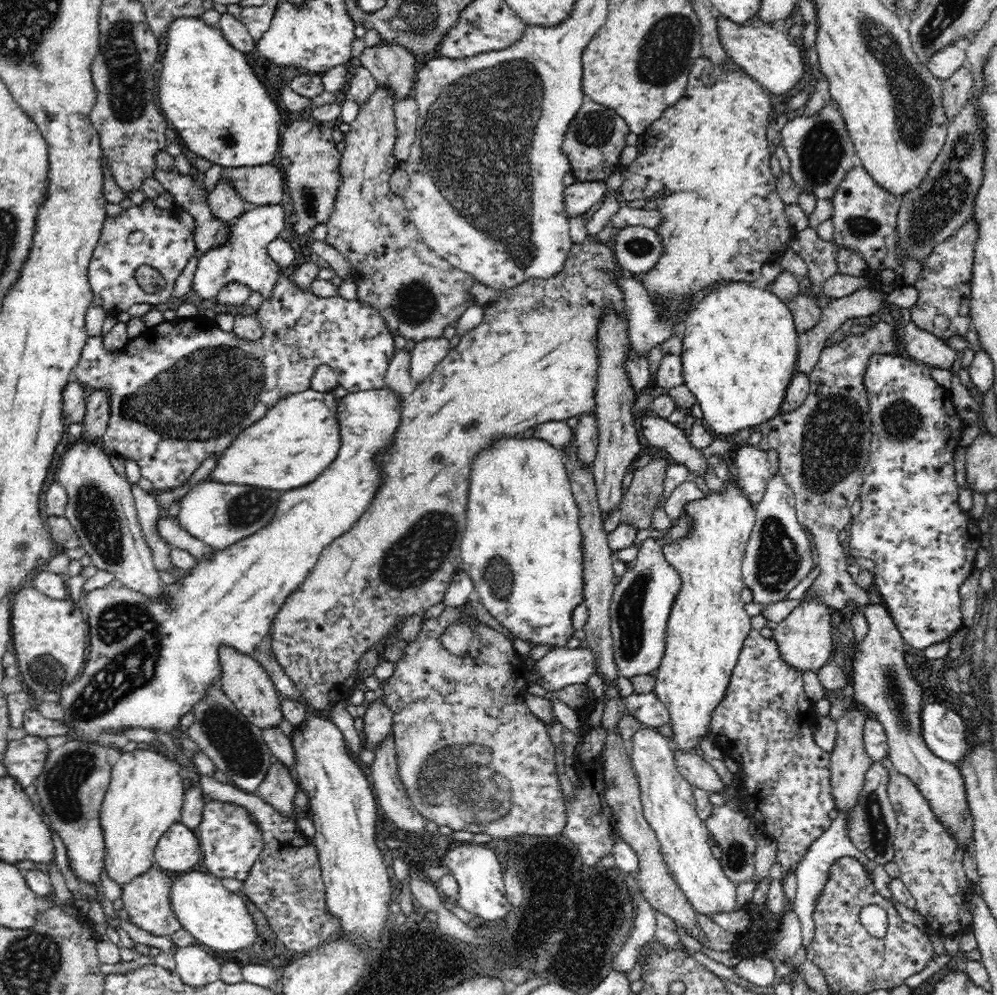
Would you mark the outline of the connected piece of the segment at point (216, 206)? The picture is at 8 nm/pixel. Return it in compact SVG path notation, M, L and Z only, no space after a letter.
M220 179L216 188L207 196L210 211L216 219L226 223L233 222L246 212L248 205L238 194L236 188L224 179Z

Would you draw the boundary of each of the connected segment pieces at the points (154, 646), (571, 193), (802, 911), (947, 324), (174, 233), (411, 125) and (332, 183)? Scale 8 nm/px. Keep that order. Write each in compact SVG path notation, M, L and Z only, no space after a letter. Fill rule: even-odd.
M382 388L377 390L368 390L358 393L348 393L348 396L344 396L338 404L338 427L340 427L340 450L338 457L329 468L326 468L324 472L314 482L306 484L300 488L293 488L292 490L286 490L281 492L280 500L273 520L262 528L258 533L248 536L237 543L234 543L231 547L220 549L212 549L211 557L207 559L198 558L196 566L190 569L188 574L186 573L181 580L181 583L167 587L168 592L161 598L148 597L142 593L138 593L127 586L120 583L111 582L103 588L98 588L88 592L86 594L86 614L88 614L87 626L90 634L90 652L88 652L88 662L84 666L84 672L80 674L78 680L72 681L67 687L64 687L60 693L60 706L64 710L64 718L61 722L71 726L73 728L69 734L69 739L85 738L90 742L98 740L100 734L118 734L126 728L145 728L146 730L162 730L162 732L172 732L180 722L180 718L190 712L198 700L204 698L206 694L206 688L210 684L219 684L220 672L222 668L218 659L218 650L222 646L229 646L235 648L242 654L252 655L254 650L260 646L260 642L264 640L264 636L267 636L271 632L271 625L273 624L274 617L280 610L280 607L286 598L290 596L290 593L294 592L296 588L304 580L306 576L310 574L314 564L318 560L320 554L326 546L330 544L336 538L343 536L346 532L349 532L356 524L361 516L365 513L365 510L370 506L371 500L376 496L376 491L381 483L380 463L378 463L378 456L382 452L388 450L388 445L391 440L396 436L396 428L400 426L402 422L402 401L398 394L390 391L390 389Z
M576 181L568 186L564 192L564 209L568 218L584 214L594 204L602 201L605 197L607 187L602 182L579 182Z
M838 810L837 817L831 822L830 828L820 837L814 840L814 842L808 847L806 854L802 857L802 860L798 864L796 869L797 876L797 891L796 899L793 902L795 912L797 913L798 919L801 922L801 930L803 935L802 947L807 949L810 947L814 940L814 908L816 908L816 902L818 902L818 896L823 894L824 884L828 882L828 873L830 873L830 865L834 864L838 858L843 856L851 856L852 858L857 858L864 869L870 872L872 876L871 866L874 864L866 855L862 854L862 851L856 848L856 845L850 840L846 832L846 814L843 810Z
M970 217L952 236L924 258L922 272L914 287L918 290L918 300L903 316L914 321L916 326L926 330L946 342L950 336L966 336L971 327L970 280L974 260L974 244L978 238L978 223Z
M146 199L141 205L133 204L117 217L107 215L88 266L93 304L104 307L109 314L117 314L127 311L132 304L155 306L172 301L176 278L182 274L190 258L197 255L193 232L168 213L168 209L158 207L152 200ZM143 264L158 269L166 279L162 290L148 294L140 288L135 279L135 270Z
M406 96L395 104L396 136L393 155L398 162L410 156L410 147L415 138L419 106L415 99Z
M296 120L290 123L285 129L284 133L281 134L281 147L280 147L280 166L282 166L283 177L286 178L286 186L288 186L288 190L290 191L290 196L292 199L293 210L297 214L297 223L293 224L292 230L290 230L288 236L284 236L290 238L290 240L298 240L298 238L302 238L302 236L306 236L306 232L311 231L314 226L320 223L326 223L330 218L331 212L334 208L334 200L336 200L336 193L338 193L340 184L341 184L341 170L339 167L339 162L341 159L341 152L336 147L336 142L332 137L332 122L326 122L321 124L311 124L309 121Z

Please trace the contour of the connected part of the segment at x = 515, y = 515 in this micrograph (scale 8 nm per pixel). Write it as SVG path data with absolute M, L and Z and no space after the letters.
M512 435L496 439L488 448L482 450L480 456L474 458L474 464L470 471L469 494L467 509L465 512L466 527L460 545L460 558L462 564L460 571L466 572L472 582L473 588L479 592L480 601L487 610L507 628L514 638L529 641L534 646L539 644L550 644L552 648L564 647L567 640L573 637L575 629L572 626L573 610L578 604L583 603L583 538L579 526L579 508L575 501L570 479L566 473L565 454L554 449L554 445L546 440L534 437L524 438L521 435Z

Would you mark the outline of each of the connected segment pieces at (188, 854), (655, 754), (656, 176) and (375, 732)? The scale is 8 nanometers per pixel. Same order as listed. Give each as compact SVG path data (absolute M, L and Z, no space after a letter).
M181 822L164 832L154 850L155 865L162 871L190 872L202 857L199 838Z
M641 726L628 745L631 763L638 779L640 800L642 801L642 815L646 817L650 827L654 829L658 843L660 843L660 851L662 851L664 861L666 861L669 872L678 884L680 891L687 897L688 903L693 907L695 913L700 915L738 911L736 902L737 886L726 877L719 860L712 853L708 827L705 825L705 821L697 815L693 795L694 786L684 780L684 777L678 771L676 759L674 759L674 753L672 752L672 741L658 733L655 728Z
M700 56L695 61L688 76L688 84L682 97L670 108L662 113L662 116L655 120L641 135L644 152L639 154L635 161L625 171L625 180L622 182L619 191L622 192L624 200L630 202L630 206L635 209L658 209L662 212L662 222L658 228L654 228L658 236L662 237L664 243L664 254L660 256L658 264L646 274L634 276L648 289L650 297L660 305L662 311L673 311L678 309L686 297L696 294L701 288L711 285L714 281L742 281L748 283L762 282L760 274L762 266L775 260L775 257L789 248L789 240L793 238L793 228L786 219L784 213L785 204L776 193L776 179L770 171L770 146L766 137L766 130L770 124L770 112L772 112L772 102L769 92L760 83L755 81L748 73L735 65L730 56L727 61L720 65L713 63L706 56Z
M380 690L377 691L377 695L379 699L368 705L363 716L365 748L372 751L393 729L393 712L383 703Z

